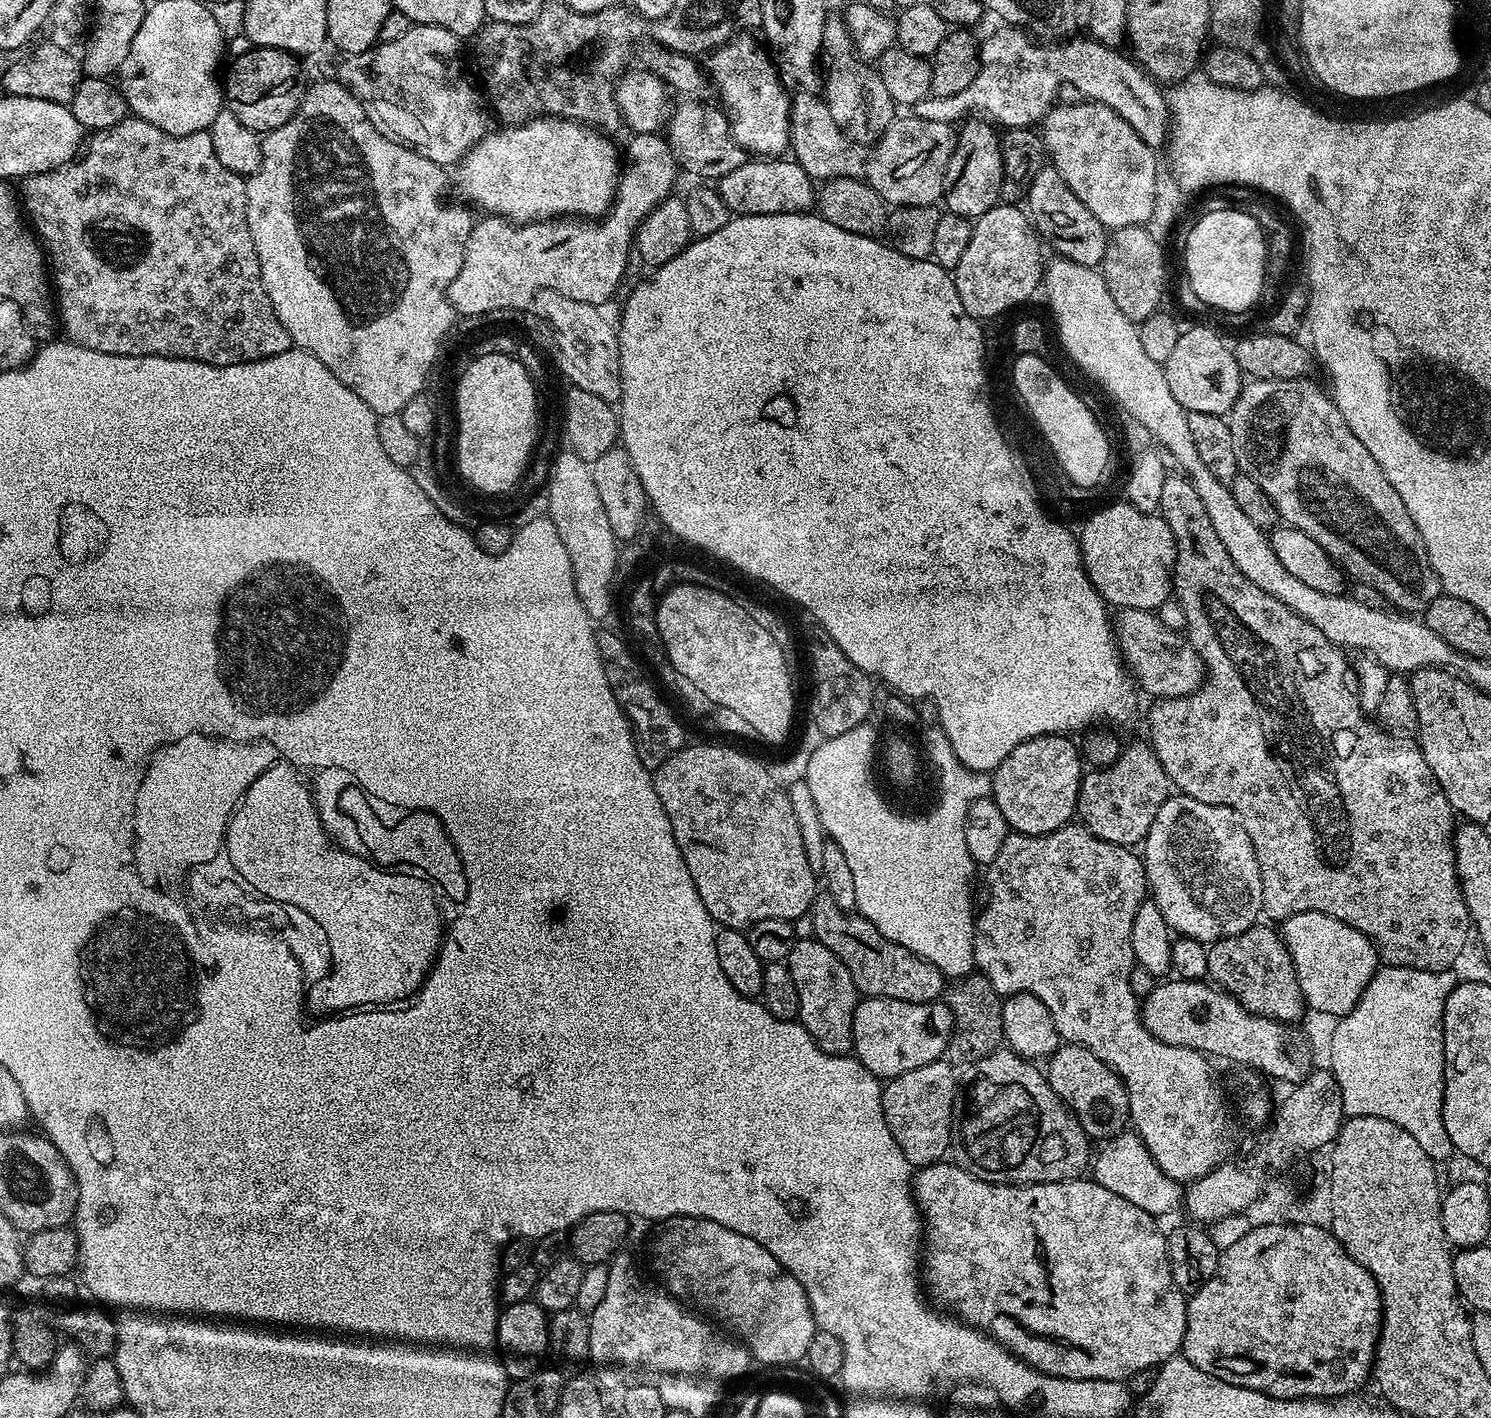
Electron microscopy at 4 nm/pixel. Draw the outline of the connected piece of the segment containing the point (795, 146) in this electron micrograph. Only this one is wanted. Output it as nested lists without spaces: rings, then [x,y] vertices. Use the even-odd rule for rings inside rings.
[[[800,90],[795,94],[797,96],[791,97],[788,109],[790,118],[788,142],[791,155],[796,163],[800,164],[802,170],[806,170],[806,174],[810,174],[813,181],[816,182],[834,178],[861,179],[864,176],[866,163],[866,156],[861,145],[846,138],[846,134],[840,129],[838,122],[834,122],[828,104],[815,91]]]

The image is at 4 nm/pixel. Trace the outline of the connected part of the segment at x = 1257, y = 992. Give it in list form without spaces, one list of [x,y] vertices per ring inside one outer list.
[[[1253,926],[1238,936],[1217,940],[1208,948],[1208,976],[1211,983],[1230,993],[1247,1012],[1256,1016],[1265,1016],[1271,1020],[1280,1020],[1284,1024],[1292,1024],[1304,1016],[1306,1005],[1304,995],[1298,986],[1298,974],[1294,970],[1294,962],[1288,953],[1281,933],[1272,928]]]

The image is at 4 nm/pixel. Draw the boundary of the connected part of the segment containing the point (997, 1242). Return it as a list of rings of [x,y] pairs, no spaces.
[[[941,1162],[923,1165],[915,1173],[914,1195],[926,1229],[926,1243],[922,1248],[922,1280],[930,1293],[931,1303],[950,1310],[951,1315],[959,1318],[969,1328],[979,1328],[981,1332],[997,1340],[1005,1350],[1014,1353],[1019,1360],[1027,1362],[1031,1368],[1067,1380],[1126,1382],[1134,1374],[1147,1368],[1159,1369],[1160,1365],[1183,1349],[1188,1300],[1186,1293],[1174,1282],[1174,1274],[1170,1270],[1167,1235],[1163,1231],[1160,1233],[1160,1228],[1156,1225],[1159,1224],[1157,1217],[1140,1210],[1126,1198],[1099,1185],[1093,1178],[1049,1184],[995,1184],[972,1176],[955,1162]]]

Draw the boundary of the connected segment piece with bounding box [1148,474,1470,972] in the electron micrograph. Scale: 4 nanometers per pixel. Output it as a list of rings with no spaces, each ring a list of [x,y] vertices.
[[[1169,474],[1166,482],[1162,482],[1162,502],[1158,509],[1159,515],[1170,526],[1170,530],[1174,534],[1174,542],[1176,543],[1176,565],[1172,568],[1172,587],[1174,589],[1174,598],[1182,606],[1182,610],[1186,614],[1186,638],[1194,646],[1194,650],[1202,658],[1206,669],[1206,682],[1201,684],[1197,692],[1191,692],[1189,696],[1175,696],[1169,700],[1160,698],[1155,701],[1156,704],[1148,712],[1148,732],[1152,748],[1156,752],[1156,757],[1162,762],[1162,766],[1166,770],[1171,787],[1177,793],[1198,799],[1200,802],[1221,804],[1223,807],[1230,807],[1240,817],[1242,826],[1245,827],[1246,833],[1250,836],[1250,842],[1253,843],[1254,854],[1257,855],[1258,869],[1261,870],[1262,886],[1262,902],[1263,915],[1270,919],[1276,920],[1272,922],[1283,922],[1286,918],[1290,918],[1294,914],[1302,914],[1303,912],[1321,912],[1327,916],[1338,918],[1342,922],[1346,922],[1350,926],[1354,926],[1354,930],[1358,930],[1362,935],[1368,937],[1373,944],[1378,946],[1378,956],[1387,967],[1390,968],[1406,968],[1412,967],[1414,970],[1440,972],[1446,971],[1453,967],[1455,960],[1464,952],[1464,947],[1468,944],[1468,932],[1470,936],[1470,921],[1468,919],[1468,907],[1464,901],[1464,895],[1460,889],[1460,879],[1456,873],[1456,846],[1454,837],[1458,827],[1458,817],[1453,812],[1450,802],[1446,798],[1446,794],[1442,790],[1442,786],[1438,786],[1438,778],[1434,778],[1434,770],[1430,770],[1430,766],[1426,766],[1426,758],[1422,754],[1419,743],[1411,735],[1397,734],[1389,732],[1388,729],[1380,727],[1375,719],[1364,717],[1364,712],[1360,709],[1360,684],[1356,681],[1356,672],[1348,665],[1349,653],[1341,648],[1339,644],[1330,642],[1330,638],[1326,638],[1326,634],[1322,634],[1322,630],[1318,630],[1318,626],[1314,626],[1310,622],[1306,622],[1306,618],[1302,618],[1294,610],[1290,610],[1290,606],[1286,606],[1282,602],[1278,602],[1278,598],[1274,598],[1270,594],[1266,594],[1266,590],[1262,590],[1258,586],[1254,586],[1254,582],[1250,582],[1238,570],[1238,566],[1234,566],[1234,562],[1230,562],[1230,554],[1226,554],[1226,546],[1222,546],[1222,541],[1218,538],[1218,533],[1214,530],[1213,524],[1210,523],[1210,517],[1206,514],[1206,506],[1202,506],[1202,498],[1198,498],[1198,490],[1194,490],[1194,486],[1188,481],[1187,476],[1183,474]]]

